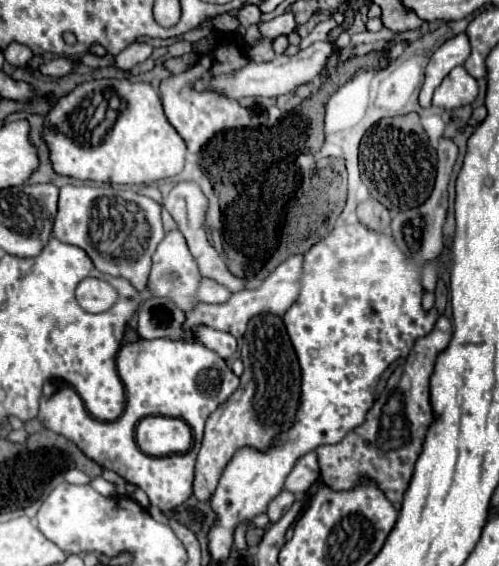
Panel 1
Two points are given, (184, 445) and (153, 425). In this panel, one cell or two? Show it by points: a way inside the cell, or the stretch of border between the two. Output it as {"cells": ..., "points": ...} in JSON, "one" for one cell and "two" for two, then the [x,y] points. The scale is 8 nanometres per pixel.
{"cells":"one","points":[[154,434]]}

